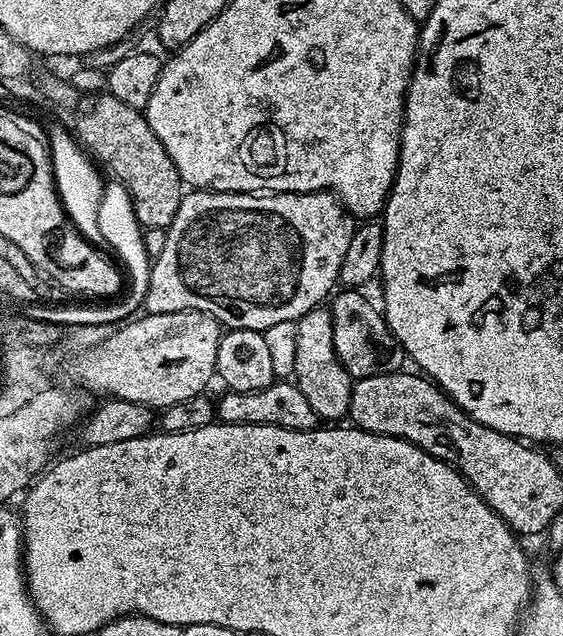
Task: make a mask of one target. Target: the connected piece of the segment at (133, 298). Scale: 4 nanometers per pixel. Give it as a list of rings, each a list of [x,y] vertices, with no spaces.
[[[109,180],[103,186],[101,201],[98,203],[98,228],[102,233],[103,244],[116,249],[117,255],[120,256],[121,262],[119,261],[119,264],[122,266],[127,280],[129,277],[132,282],[129,285],[127,282],[126,288],[119,299],[113,300],[111,303],[101,304],[104,305],[101,309],[84,309],[81,313],[75,313],[72,309],[56,309],[60,307],[45,308],[48,309],[42,314],[45,322],[55,322],[61,327],[67,327],[67,325],[108,325],[111,321],[120,323],[131,318],[143,306],[144,296],[148,290],[148,277],[152,274],[152,267],[144,246],[144,230],[140,228],[138,219],[134,215],[130,195],[126,191],[126,187],[122,187],[122,183]]]

